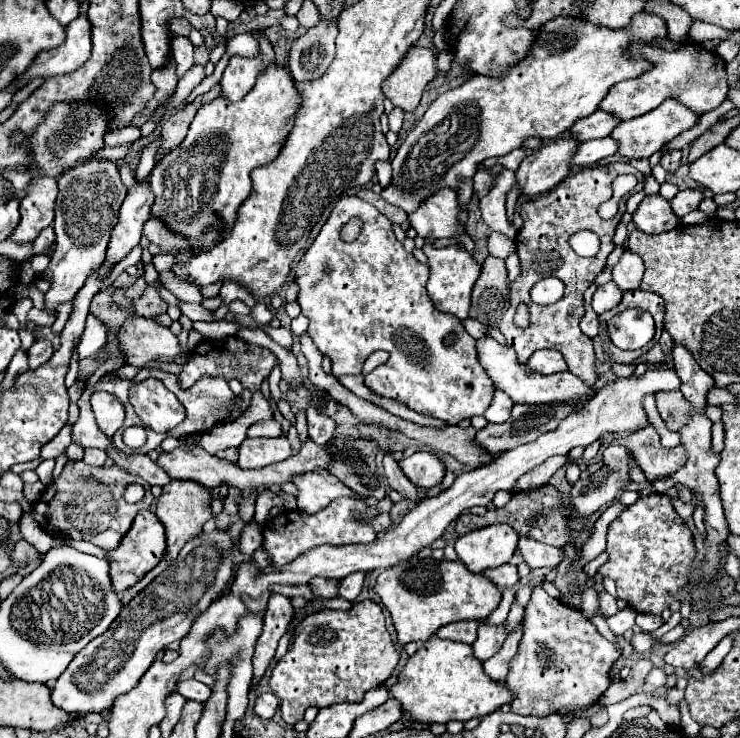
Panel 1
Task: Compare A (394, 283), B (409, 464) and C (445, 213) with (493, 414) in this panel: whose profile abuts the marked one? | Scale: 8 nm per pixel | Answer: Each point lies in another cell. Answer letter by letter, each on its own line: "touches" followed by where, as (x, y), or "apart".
A: touches (490, 403)
B: apart
C: apart

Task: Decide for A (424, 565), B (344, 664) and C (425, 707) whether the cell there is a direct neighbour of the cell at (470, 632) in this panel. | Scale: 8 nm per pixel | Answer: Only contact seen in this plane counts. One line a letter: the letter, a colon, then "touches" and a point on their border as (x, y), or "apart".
A: touches (456, 621)
B: apart
C: touches (452, 640)

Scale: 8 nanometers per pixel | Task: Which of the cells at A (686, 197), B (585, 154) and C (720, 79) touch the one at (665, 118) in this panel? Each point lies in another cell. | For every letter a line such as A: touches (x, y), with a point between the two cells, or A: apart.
A: apart
B: touches (617, 142)
C: touches (660, 105)

